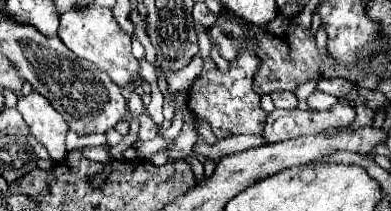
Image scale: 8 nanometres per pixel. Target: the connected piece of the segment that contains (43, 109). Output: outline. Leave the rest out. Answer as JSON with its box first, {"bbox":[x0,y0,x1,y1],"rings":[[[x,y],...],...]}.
{"bbox":[16,91,68,161],"rings":[[[38,91],[18,97],[16,109],[22,113],[24,121],[30,125],[32,135],[48,149],[52,161],[64,161],[68,151],[64,147],[64,137],[68,131],[66,121],[56,113],[56,109]]]}

